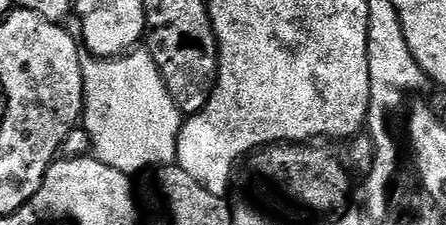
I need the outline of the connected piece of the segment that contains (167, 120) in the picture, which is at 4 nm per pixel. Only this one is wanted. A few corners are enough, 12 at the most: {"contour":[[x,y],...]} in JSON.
{"contour":[[150,50],[83,64],[82,129],[136,176],[176,161],[181,115]]}

